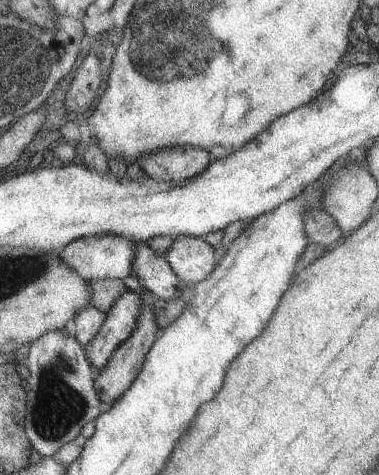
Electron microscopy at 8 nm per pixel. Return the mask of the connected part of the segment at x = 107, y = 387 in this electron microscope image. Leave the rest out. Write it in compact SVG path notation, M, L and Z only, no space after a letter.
M143 289L140 297L142 297L142 311L138 315L138 321L136 321L136 327L134 331L126 341L124 341L115 351L112 353L106 367L100 370L96 374L94 381L94 388L99 399L104 404L104 408L108 409L114 404L116 399L120 398L120 395L130 387L132 381L138 376L138 373L142 370L145 357L155 343L156 331L158 331L158 323L156 323L156 317L154 317L154 303L159 299L154 293L149 290Z

